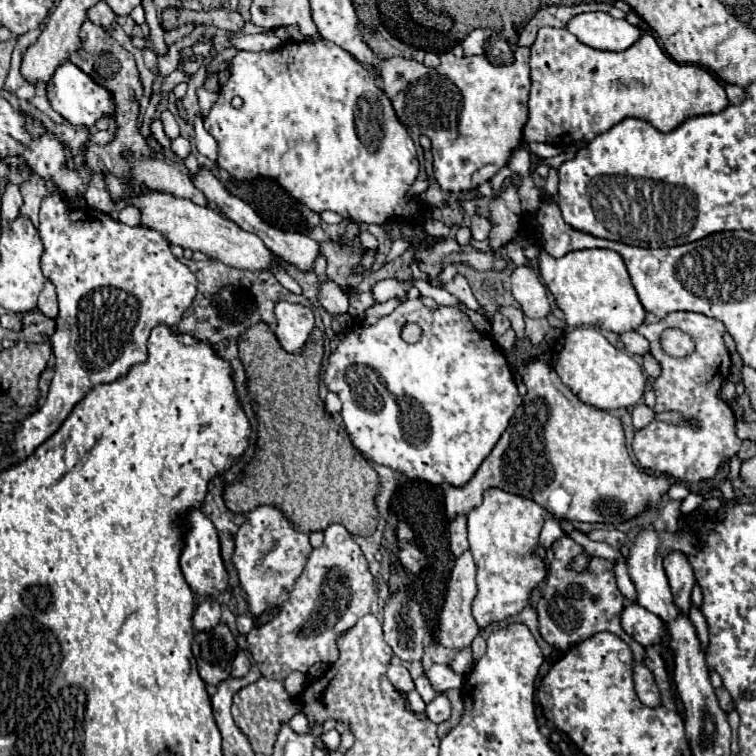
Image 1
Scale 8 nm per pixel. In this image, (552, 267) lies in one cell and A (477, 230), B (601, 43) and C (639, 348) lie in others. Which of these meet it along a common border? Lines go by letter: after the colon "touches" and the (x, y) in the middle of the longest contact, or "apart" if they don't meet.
A: apart
B: apart
C: touches (628, 331)

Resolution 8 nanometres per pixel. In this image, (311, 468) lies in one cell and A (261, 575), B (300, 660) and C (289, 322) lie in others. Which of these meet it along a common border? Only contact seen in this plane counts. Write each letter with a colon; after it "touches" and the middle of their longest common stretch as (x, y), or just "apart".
A: touches (282, 513)
B: touches (344, 527)
C: touches (285, 349)

